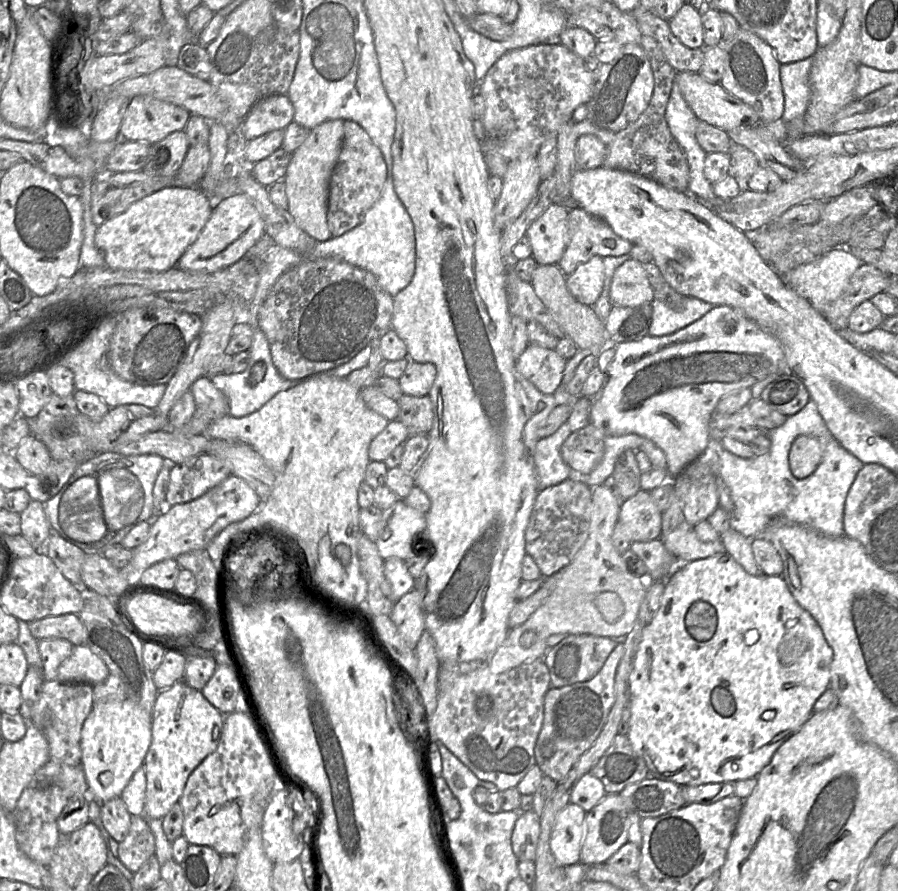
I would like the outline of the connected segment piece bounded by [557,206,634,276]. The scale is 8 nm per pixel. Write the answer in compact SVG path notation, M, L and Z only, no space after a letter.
M575 206L569 210L567 246L557 266L568 276L592 257L605 258L627 255L633 246L632 243L618 236L604 220Z

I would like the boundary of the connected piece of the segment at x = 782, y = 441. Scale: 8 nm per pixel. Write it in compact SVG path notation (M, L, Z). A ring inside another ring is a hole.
M811 398L799 412L786 417L781 426L766 432L771 446L763 455L748 459L738 457L725 450L720 440L712 438L700 455L715 475L718 506L728 513L730 529L755 538L774 523L794 523L829 537L844 535L846 496L864 463L834 439ZM800 435L816 437L824 447L822 461L810 476L803 479L797 479L789 466L791 445Z

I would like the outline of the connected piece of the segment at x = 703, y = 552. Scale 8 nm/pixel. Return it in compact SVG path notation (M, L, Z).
M685 521L663 536L662 542L666 549L682 562L707 558L725 551L721 539L713 542L703 542L695 533L694 526Z

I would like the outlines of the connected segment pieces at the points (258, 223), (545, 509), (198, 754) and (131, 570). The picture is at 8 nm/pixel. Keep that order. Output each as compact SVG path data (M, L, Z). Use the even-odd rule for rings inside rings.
M238 193L216 200L210 218L194 243L181 256L176 267L187 272L217 272L246 257L264 235L263 220L248 196Z
M567 479L540 490L525 532L525 550L548 578L566 567L584 545L591 516L592 488L578 479Z
M178 681L161 690L152 710L152 741L144 759L146 801L144 817L162 819L179 802L189 776L218 747L225 715L201 691Z
M230 475L216 487L201 497L187 503L167 507L151 520L148 539L133 549L133 555L127 567L119 569L128 577L136 577L150 566L166 560L176 559L179 555L203 550L224 528L239 522L260 506L260 499L255 490L243 479Z

